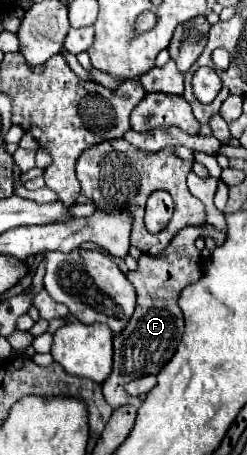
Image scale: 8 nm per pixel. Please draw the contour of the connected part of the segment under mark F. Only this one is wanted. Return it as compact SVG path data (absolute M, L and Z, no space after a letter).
M184 228L180 230L168 248L164 248L158 256L142 254L138 258L138 268L134 272L128 272L126 278L134 284L138 302L136 312L122 334L114 336L114 364L110 376L102 384L102 392L106 402L112 408L132 405L137 409L142 401L137 397L131 397L124 386L140 376L146 374L158 374L162 366L168 364L168 360L174 356L178 342L184 332L184 316L178 308L178 296L180 292L202 278L202 256L194 246L194 240L202 236L204 230L200 228Z

